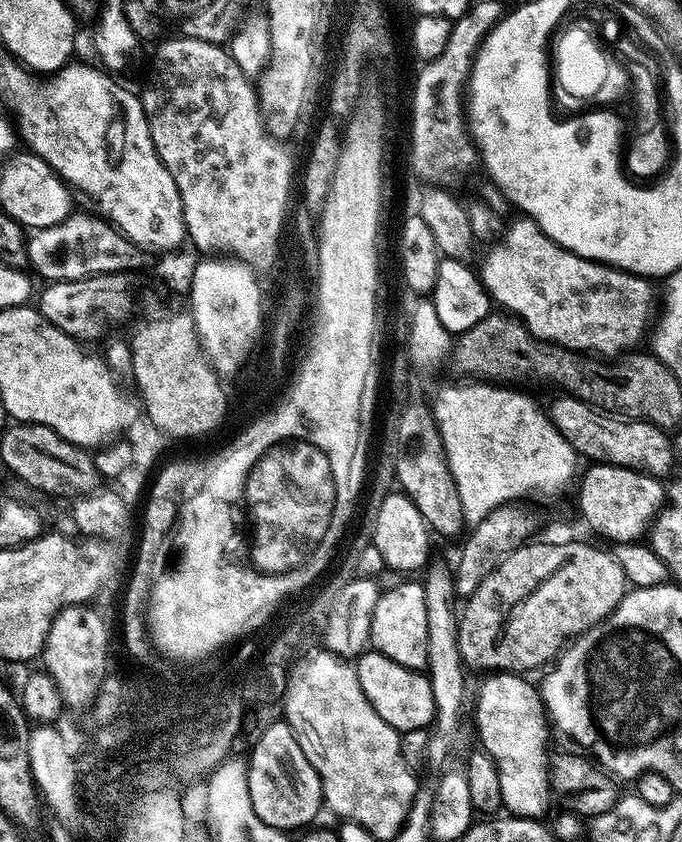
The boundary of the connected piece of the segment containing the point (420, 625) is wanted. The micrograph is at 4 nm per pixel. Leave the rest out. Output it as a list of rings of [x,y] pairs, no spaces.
[[[408,578],[388,591],[381,591],[370,622],[370,644],[375,651],[407,668],[428,667],[428,634],[426,630],[426,594],[423,583]]]

